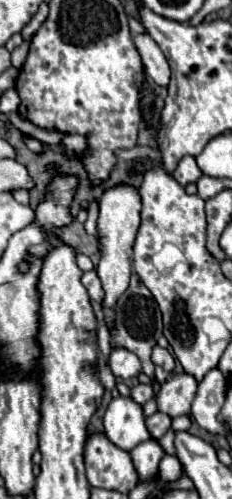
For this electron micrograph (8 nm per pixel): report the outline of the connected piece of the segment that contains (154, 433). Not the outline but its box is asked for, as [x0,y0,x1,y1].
[147,413,171,439]

